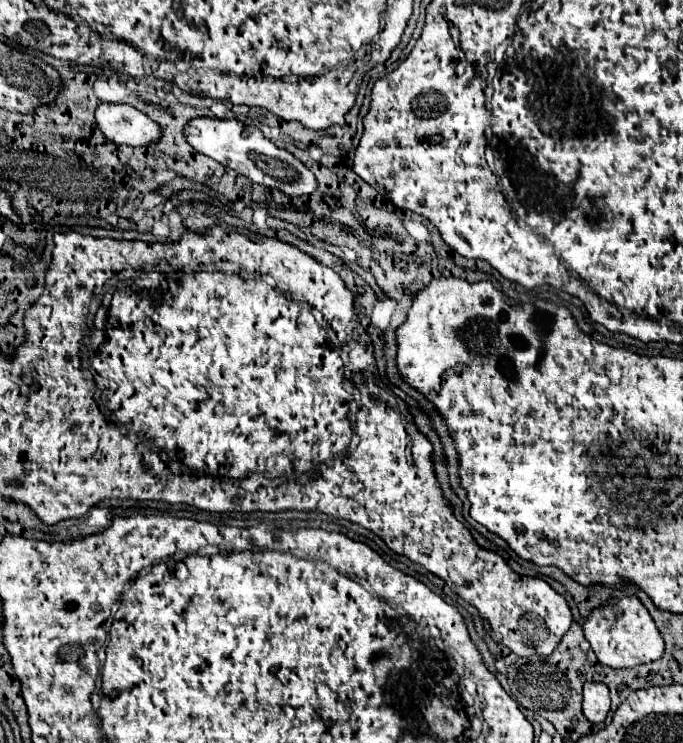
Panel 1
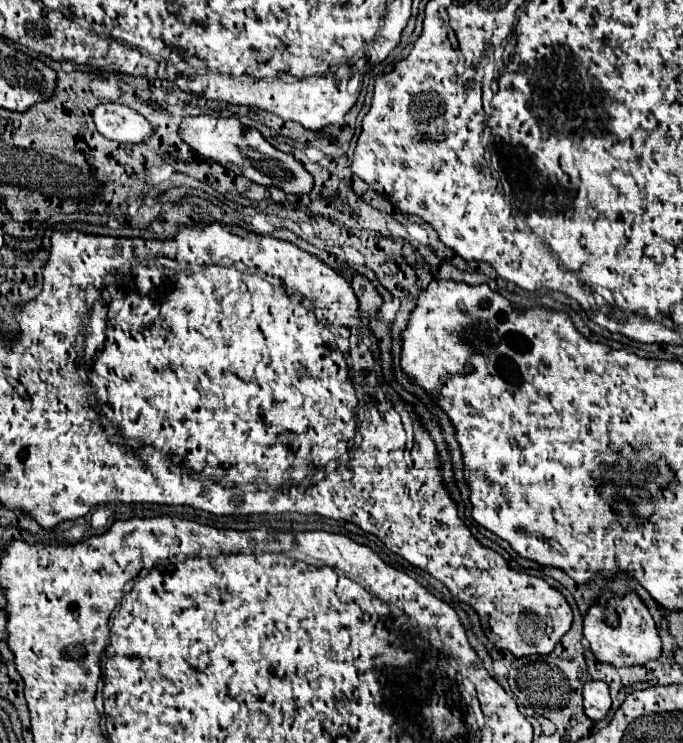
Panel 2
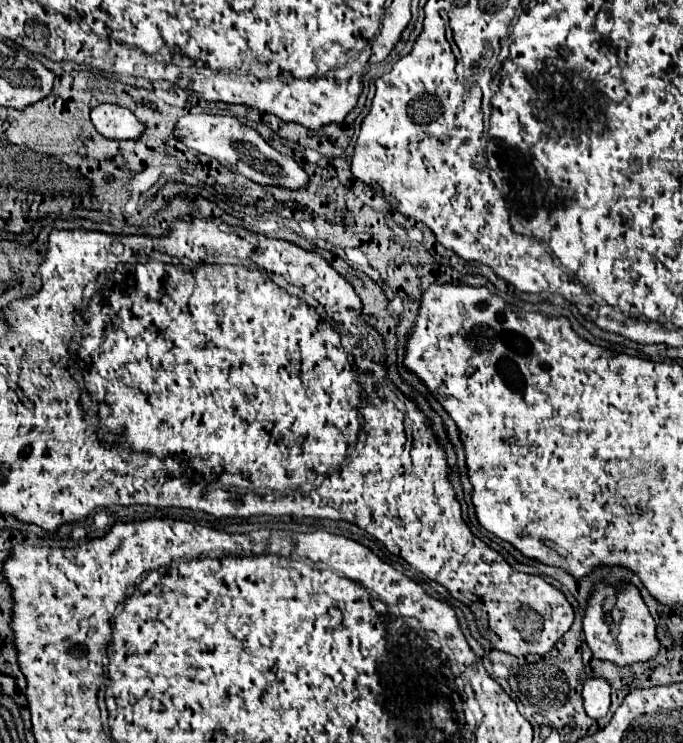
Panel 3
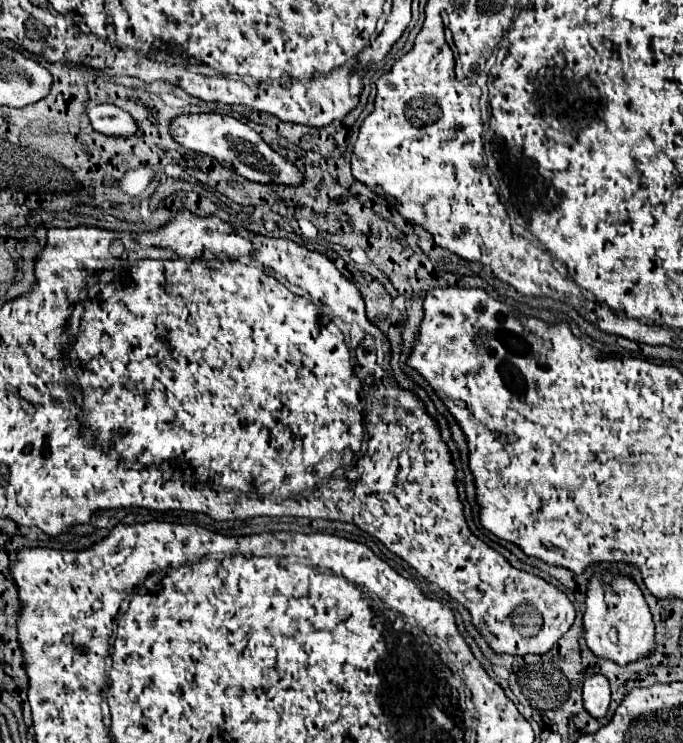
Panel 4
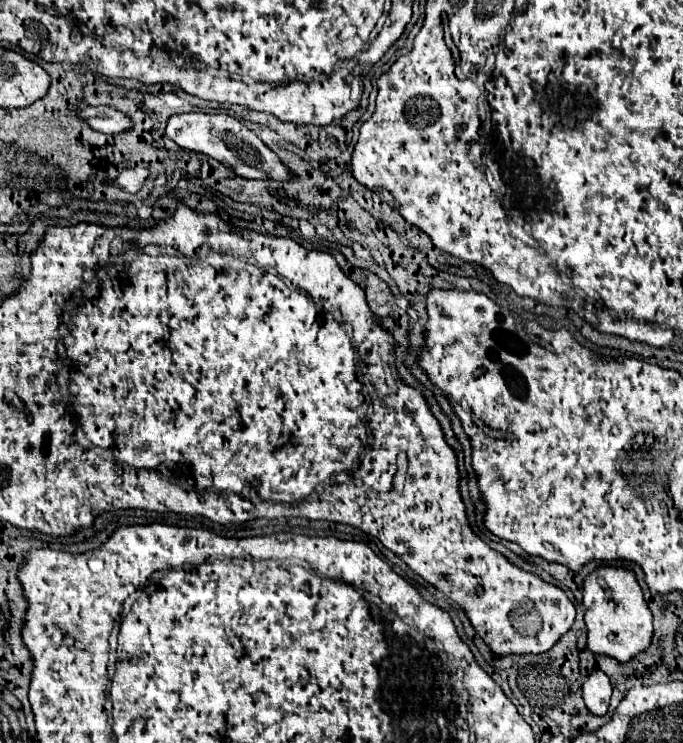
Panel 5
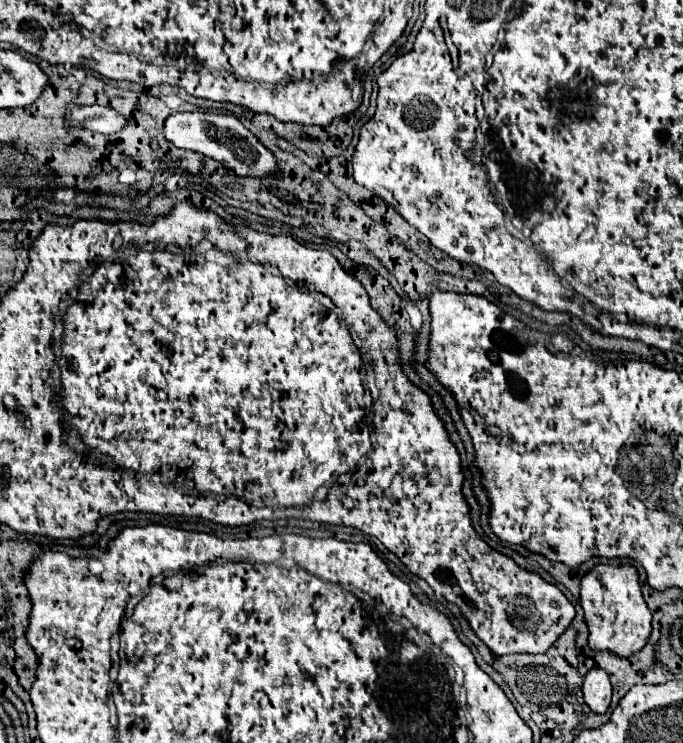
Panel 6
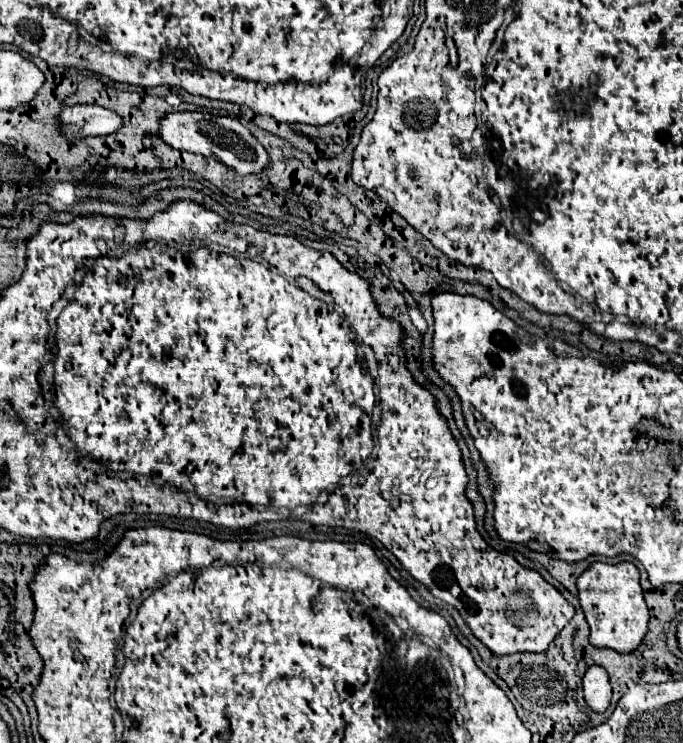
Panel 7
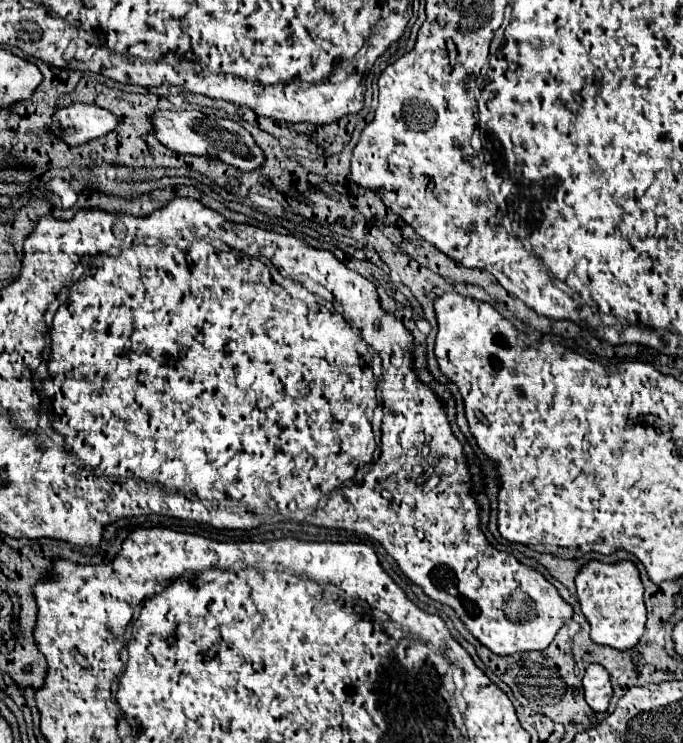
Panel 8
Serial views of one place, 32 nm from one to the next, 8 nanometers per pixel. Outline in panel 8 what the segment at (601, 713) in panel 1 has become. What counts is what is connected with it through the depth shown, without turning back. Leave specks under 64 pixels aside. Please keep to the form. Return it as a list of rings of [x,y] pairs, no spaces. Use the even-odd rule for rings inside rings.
[[[590,664],[584,674],[584,696],[586,702],[594,712],[606,712],[610,696],[612,696],[612,686],[608,680],[608,672],[600,664]]]

